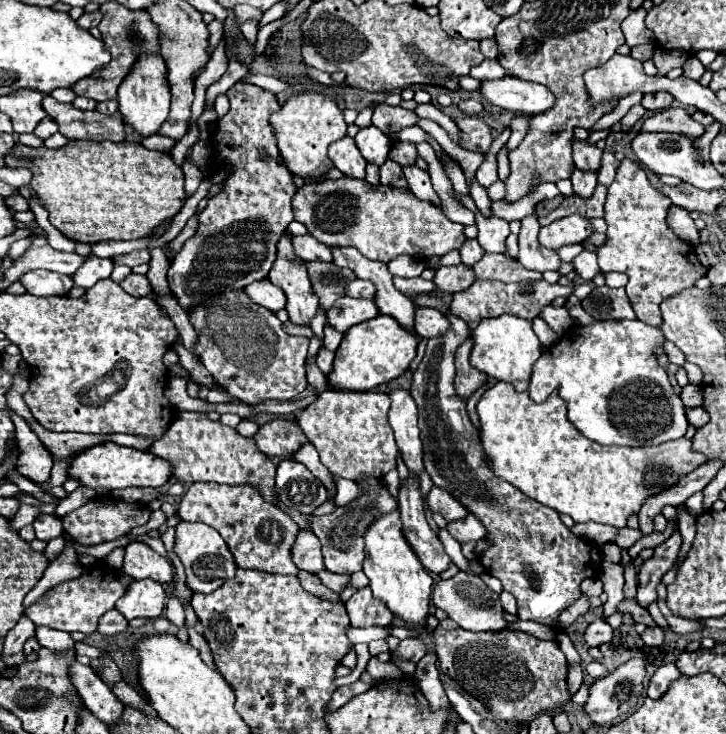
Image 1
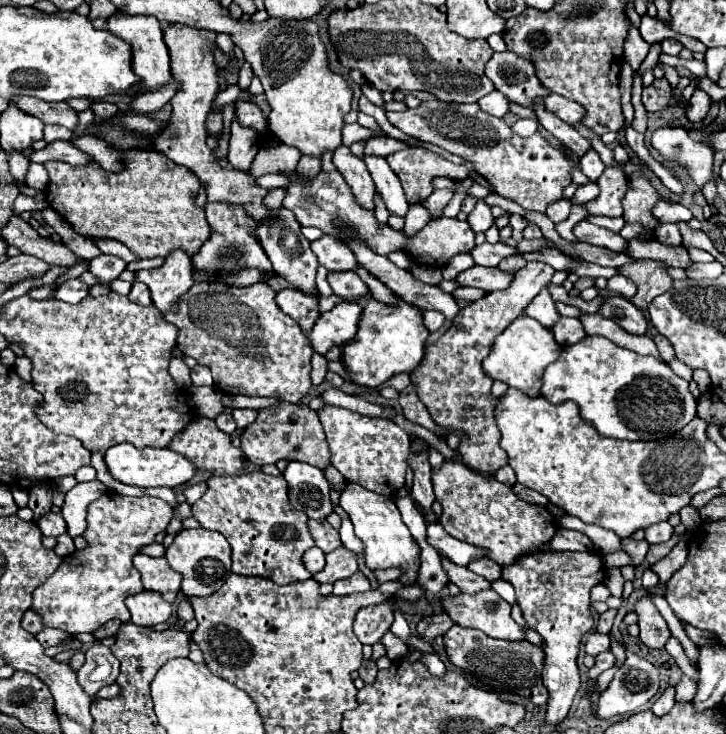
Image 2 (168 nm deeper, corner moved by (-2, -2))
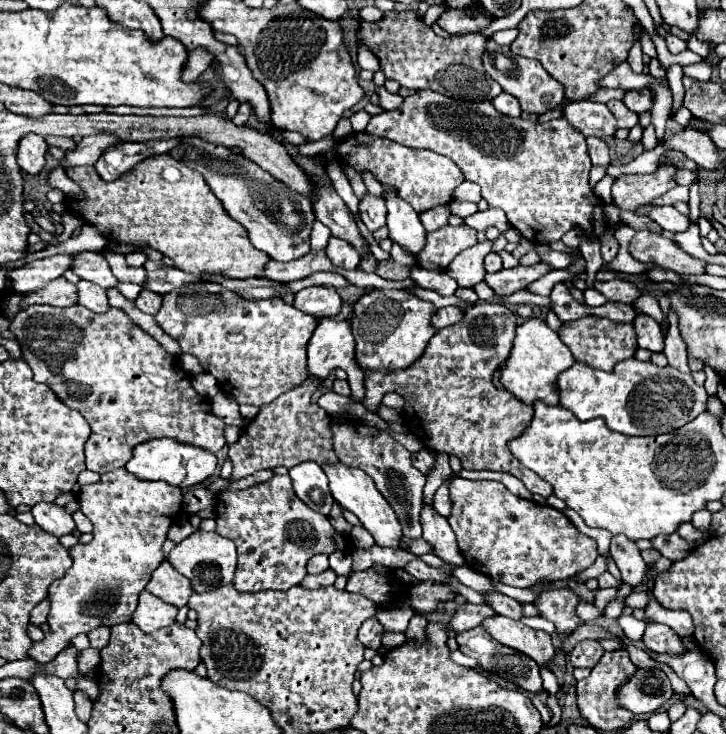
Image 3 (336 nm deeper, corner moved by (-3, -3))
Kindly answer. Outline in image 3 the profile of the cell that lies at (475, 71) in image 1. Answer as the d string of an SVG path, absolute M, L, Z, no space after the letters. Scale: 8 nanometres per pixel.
M488 39L486 43L486 53L484 53L484 69L486 73L500 83L500 87L514 95L518 101L520 101L520 107L522 111L528 111L528 113L536 113L536 115L542 115L550 109L556 109L560 103L562 103L562 97L564 97L564 91L562 91L562 85L550 77L544 67L536 61L536 59L526 59L526 57L520 57L520 55L514 55L510 51L510 47L506 45L496 45L492 43L492 39Z

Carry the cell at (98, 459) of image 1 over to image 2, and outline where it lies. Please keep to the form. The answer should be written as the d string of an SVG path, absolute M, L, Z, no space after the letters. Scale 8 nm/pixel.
M117 444L107 450L107 466L111 474L129 486L139 486L139 488L151 488L151 486L167 486L175 488L185 482L189 482L195 476L195 464L183 458L183 454L177 454L169 448L135 448L133 444Z

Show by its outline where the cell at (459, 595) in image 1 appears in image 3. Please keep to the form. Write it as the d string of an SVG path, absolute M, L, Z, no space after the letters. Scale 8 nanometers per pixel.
M492 615L490 619L482 621L482 627L502 645L508 645L512 649L518 649L526 653L528 657L536 659L536 663L544 665L554 655L552 639L544 631L530 629L514 619L508 619L504 615Z

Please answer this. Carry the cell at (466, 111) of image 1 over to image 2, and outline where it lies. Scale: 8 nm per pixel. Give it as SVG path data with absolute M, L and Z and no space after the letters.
M493 90L491 94L487 94L485 98L479 100L479 106L491 114L491 116L497 116L497 118L503 118L507 112L509 112L509 100L503 98L503 94L499 94L497 90Z

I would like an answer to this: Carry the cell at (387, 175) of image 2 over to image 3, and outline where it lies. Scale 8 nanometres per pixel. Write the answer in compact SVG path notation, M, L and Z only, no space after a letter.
M386 189L382 193L382 199L388 207L386 225L390 229L390 239L400 243L400 247L408 249L410 253L418 255L426 243L426 231L418 219L418 213L394 189Z

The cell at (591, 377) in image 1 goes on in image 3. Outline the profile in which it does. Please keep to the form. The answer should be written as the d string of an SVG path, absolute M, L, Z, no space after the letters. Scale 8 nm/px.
M634 357L618 361L612 371L600 371L586 363L574 365L558 375L560 405L572 411L580 421L602 417L606 427L622 435L662 435L680 429L696 419L706 409L708 393L698 387L692 375L680 373L674 367L658 367L652 361L638 361Z

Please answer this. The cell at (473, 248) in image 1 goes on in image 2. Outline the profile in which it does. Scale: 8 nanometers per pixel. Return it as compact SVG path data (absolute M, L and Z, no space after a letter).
M485 242L485 244L475 246L471 250L471 256L473 256L475 264L479 264L479 266L497 266L503 258L507 258L511 254L515 254L515 248L511 248L507 244L501 244L501 242L499 244Z

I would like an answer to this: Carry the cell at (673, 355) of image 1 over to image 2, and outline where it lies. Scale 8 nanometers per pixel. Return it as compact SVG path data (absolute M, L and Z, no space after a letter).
M657 334L655 338L655 344L657 344L657 350L659 350L659 356L661 356L661 360L665 360L665 362L671 362L673 358L675 358L675 350L673 350L673 344L665 338L665 336L661 336L661 334Z

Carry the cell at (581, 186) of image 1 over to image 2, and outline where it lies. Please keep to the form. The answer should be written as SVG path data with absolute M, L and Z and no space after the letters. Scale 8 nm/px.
M591 148L587 154L583 154L583 158L581 158L581 172L583 174L587 174L595 182L603 170L605 170L605 164L601 162L597 150Z

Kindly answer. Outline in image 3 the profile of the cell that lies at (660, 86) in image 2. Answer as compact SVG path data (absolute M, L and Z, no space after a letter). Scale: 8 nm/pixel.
M644 87L644 89L634 89L634 91L628 91L622 101L624 101L624 105L626 105L630 111L634 111L634 113L640 115L640 113L652 109L654 93L652 93L648 87Z

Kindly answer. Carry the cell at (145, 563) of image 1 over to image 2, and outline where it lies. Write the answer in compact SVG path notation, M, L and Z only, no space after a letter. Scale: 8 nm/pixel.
M137 554L133 558L133 564L141 572L145 590L159 592L169 604L173 604L177 600L177 594L181 590L181 586L179 586L181 578L179 578L179 572L175 572L167 566L165 558L151 558L145 554Z

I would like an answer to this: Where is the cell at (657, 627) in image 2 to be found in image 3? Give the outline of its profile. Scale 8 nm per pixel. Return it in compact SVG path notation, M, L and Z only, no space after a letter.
M656 623L646 625L642 641L646 649L652 653L684 653L686 651L680 637L666 625L656 625Z

